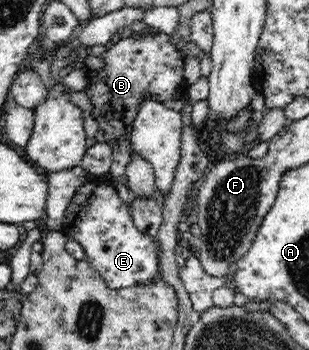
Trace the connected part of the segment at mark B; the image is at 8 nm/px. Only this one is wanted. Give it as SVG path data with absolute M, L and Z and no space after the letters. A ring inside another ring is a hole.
M148 28L149 37L144 40L141 35L144 31L134 34L127 33L110 51L104 52L106 67L89 73L90 84L84 91L92 94L95 103L95 112L90 115L99 122L100 129L105 132L106 142L116 147L115 143L123 144L120 150L114 150L114 162L110 168L111 174L123 179L126 172L126 163L133 150L129 142L129 134L133 121L138 114L138 106L142 96L153 96L159 102L166 102L178 90L177 86L184 81L185 59L171 44L168 34Z

